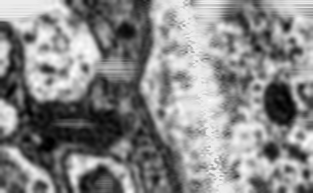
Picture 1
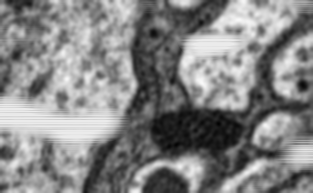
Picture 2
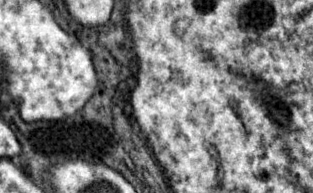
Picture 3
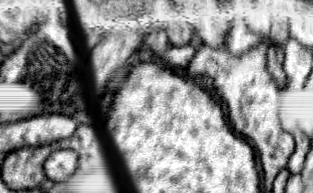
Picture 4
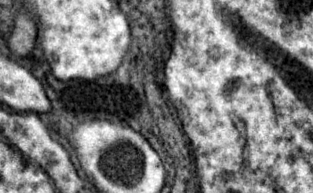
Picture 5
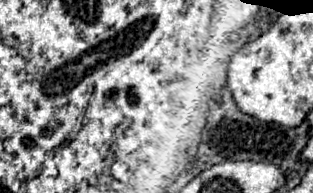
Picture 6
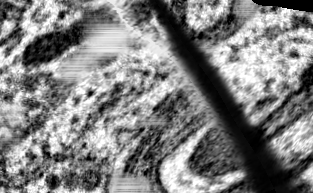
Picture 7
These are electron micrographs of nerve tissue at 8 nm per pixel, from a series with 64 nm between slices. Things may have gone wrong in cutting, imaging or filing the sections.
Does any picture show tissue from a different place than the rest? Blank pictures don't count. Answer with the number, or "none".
4

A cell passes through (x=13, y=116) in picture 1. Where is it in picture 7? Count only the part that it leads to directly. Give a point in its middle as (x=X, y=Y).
(x=302, y=138)

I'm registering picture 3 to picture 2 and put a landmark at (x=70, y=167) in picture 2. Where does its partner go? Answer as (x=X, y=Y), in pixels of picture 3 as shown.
(x=196, y=185)

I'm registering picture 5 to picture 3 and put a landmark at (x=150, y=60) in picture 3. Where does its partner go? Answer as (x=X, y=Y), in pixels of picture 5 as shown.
(x=188, y=31)

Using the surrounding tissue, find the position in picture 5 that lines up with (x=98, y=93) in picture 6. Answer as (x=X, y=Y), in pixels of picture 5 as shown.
(x=263, y=90)

